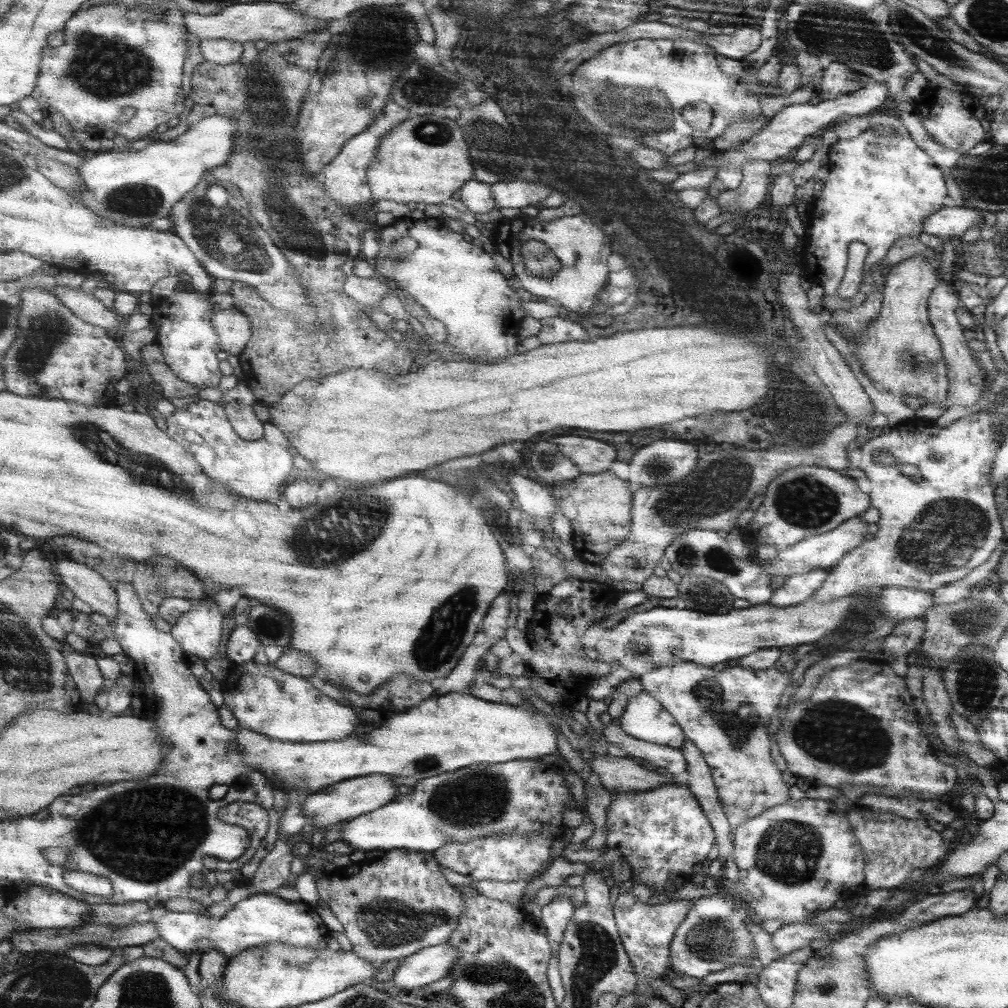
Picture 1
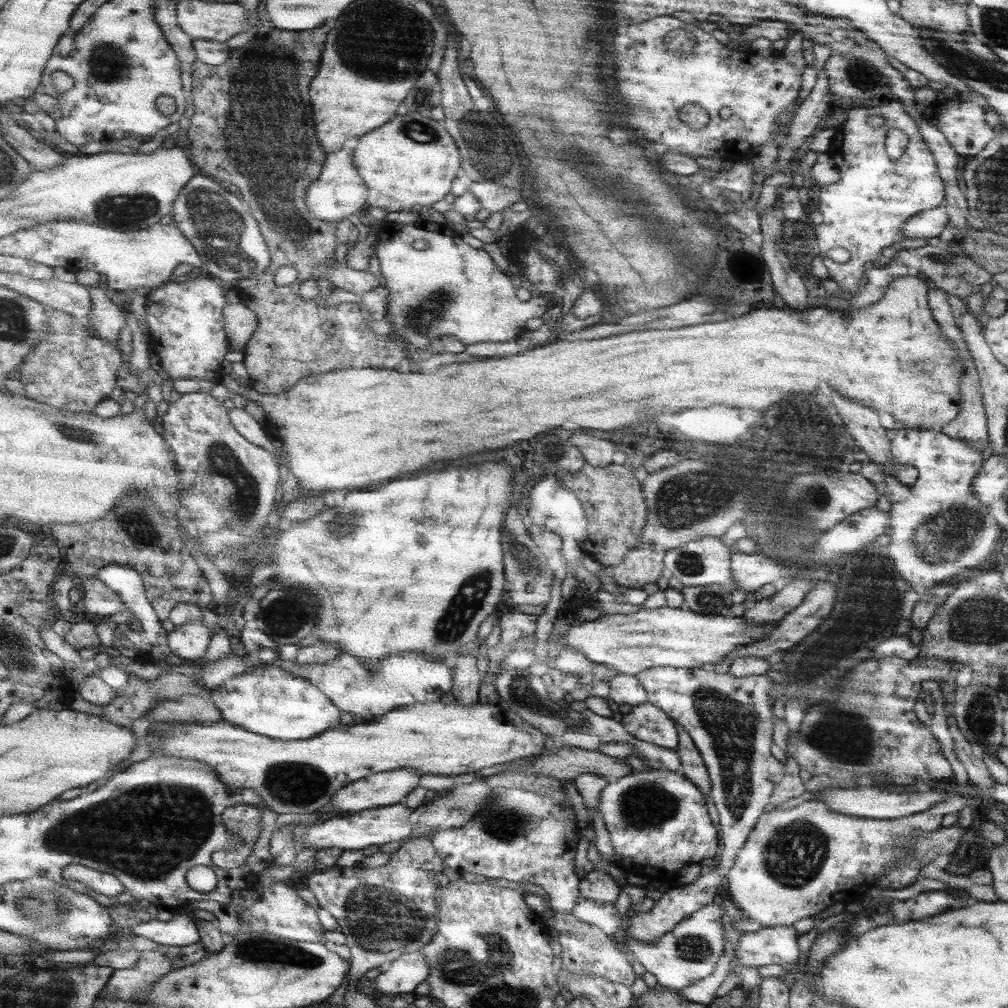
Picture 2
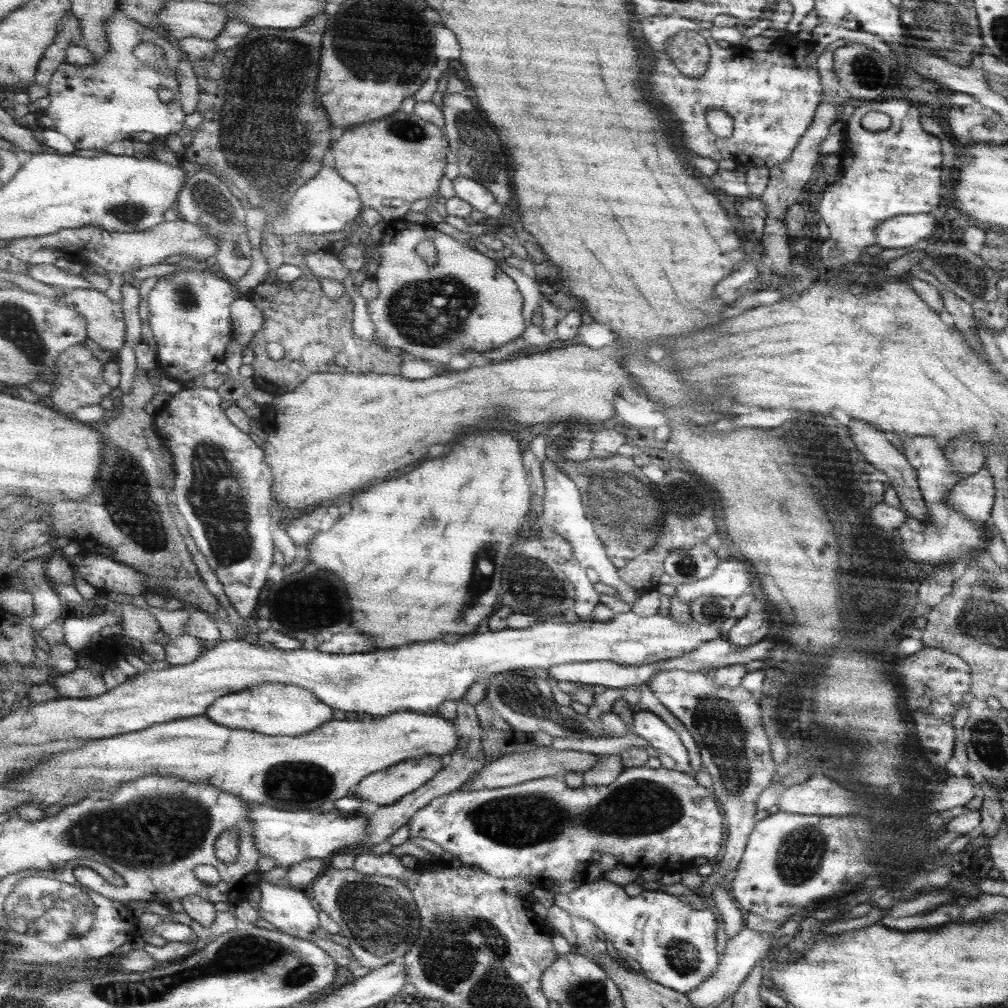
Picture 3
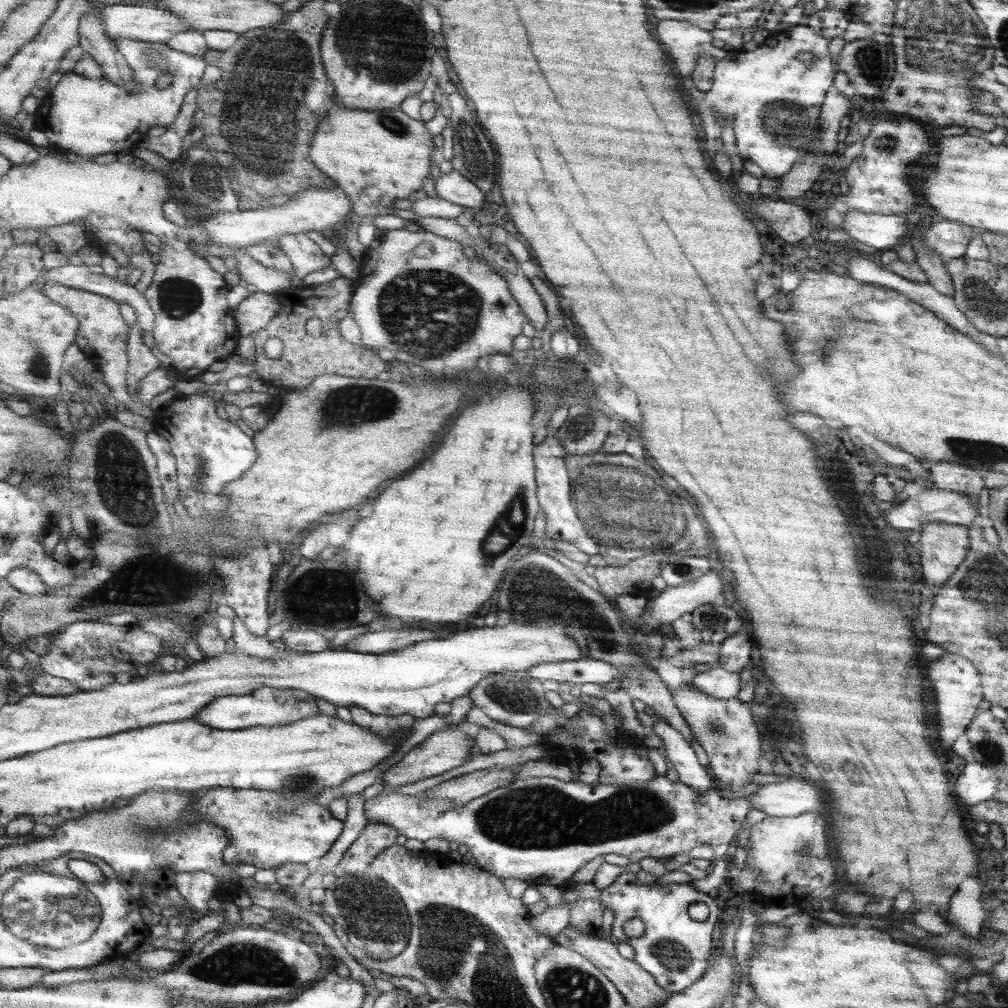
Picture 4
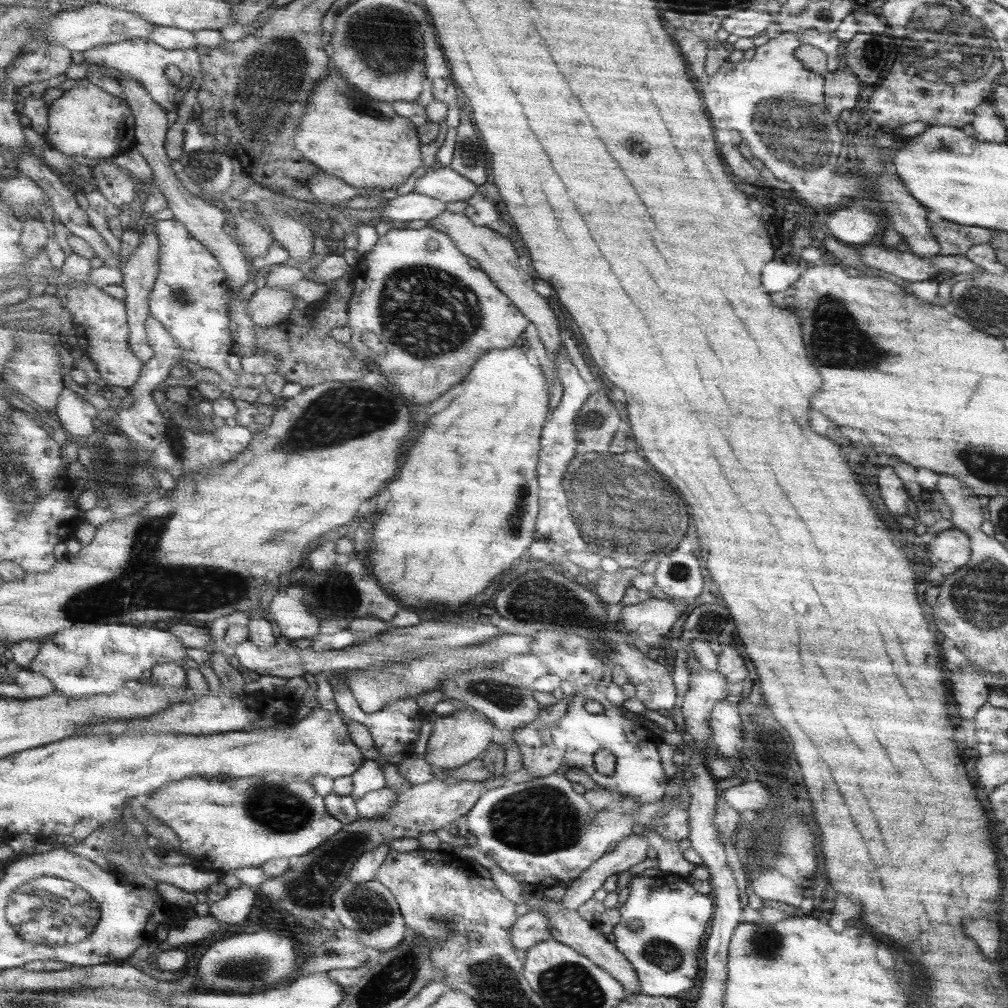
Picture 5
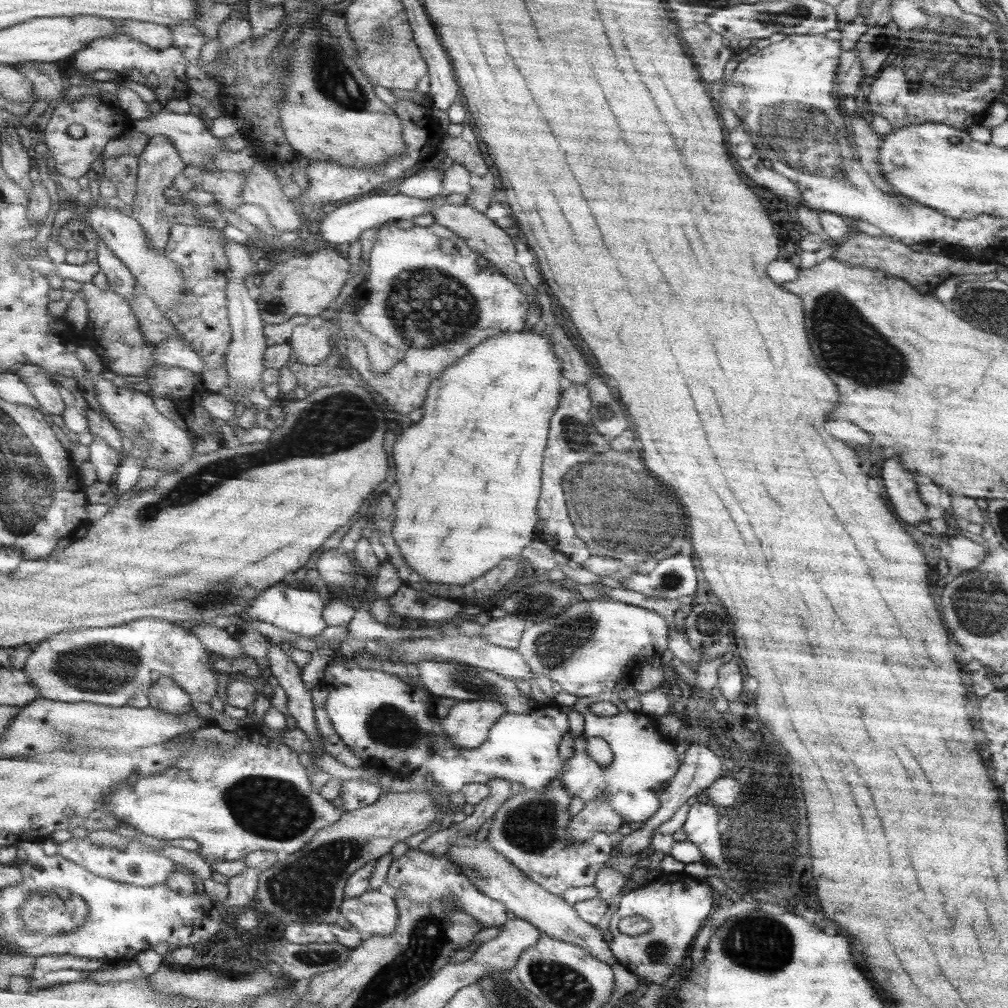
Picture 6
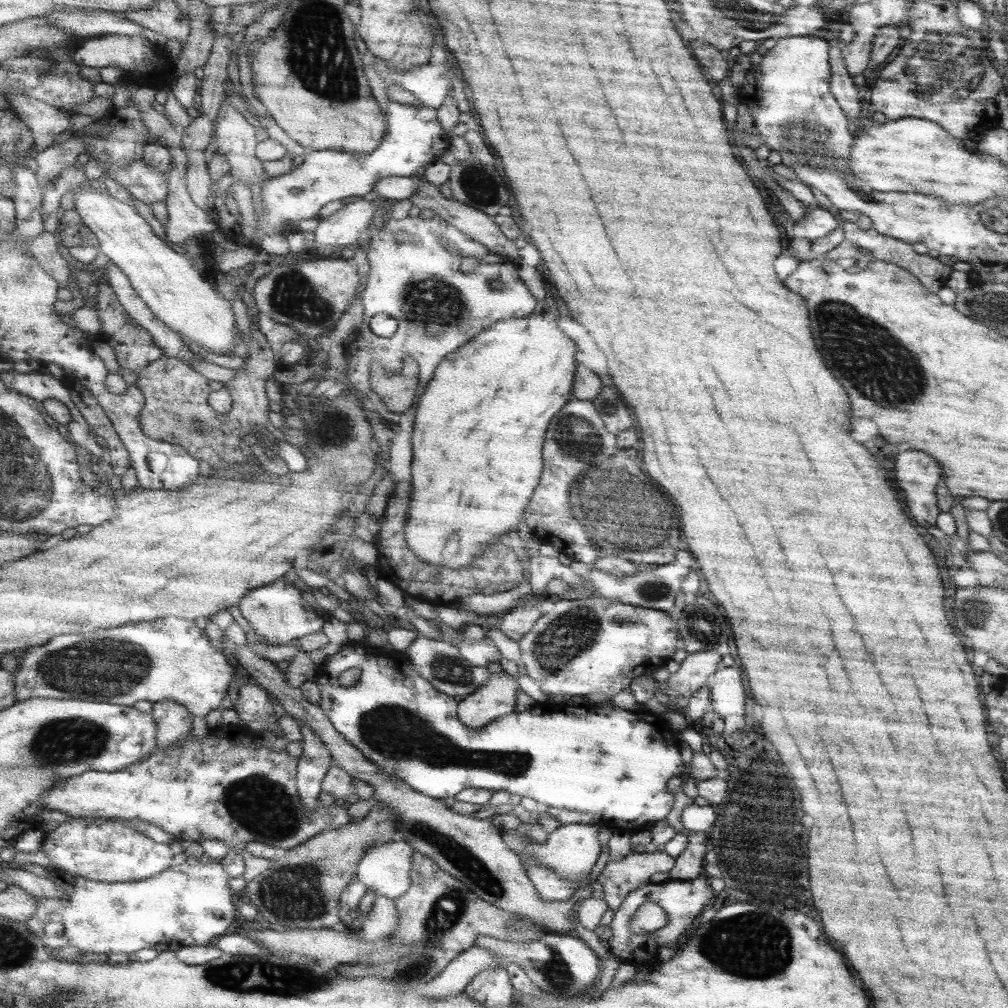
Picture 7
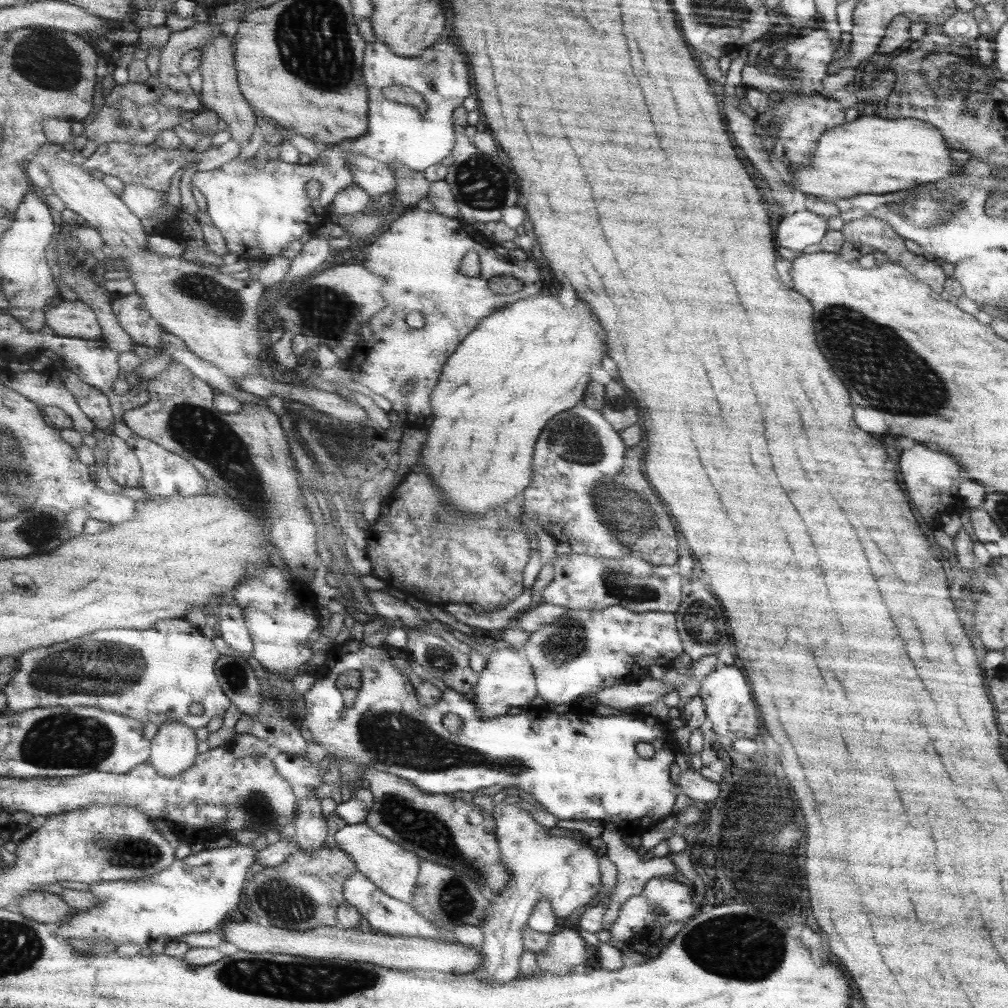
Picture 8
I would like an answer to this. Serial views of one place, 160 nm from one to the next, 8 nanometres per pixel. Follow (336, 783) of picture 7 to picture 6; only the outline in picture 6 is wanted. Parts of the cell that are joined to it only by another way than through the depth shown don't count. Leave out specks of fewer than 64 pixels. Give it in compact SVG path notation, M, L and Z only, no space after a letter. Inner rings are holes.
M362 779L345 780L340 797L346 811L355 811L375 804L382 796L384 790L379 784L371 784Z

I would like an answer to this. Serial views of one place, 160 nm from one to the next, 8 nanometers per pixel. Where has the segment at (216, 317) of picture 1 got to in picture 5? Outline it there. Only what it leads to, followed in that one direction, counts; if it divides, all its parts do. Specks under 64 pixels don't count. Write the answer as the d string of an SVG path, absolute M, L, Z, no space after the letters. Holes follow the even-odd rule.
M265 286L249 299L248 315L258 328L270 328L288 323L295 306L301 306L301 301L293 293Z

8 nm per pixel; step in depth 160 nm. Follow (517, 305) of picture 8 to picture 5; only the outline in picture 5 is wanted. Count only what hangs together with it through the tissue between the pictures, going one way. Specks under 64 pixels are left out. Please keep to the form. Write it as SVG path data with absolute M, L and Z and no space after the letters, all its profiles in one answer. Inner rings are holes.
M524 343L507 349L493 350L483 356L477 366L471 369L471 374L467 376L465 392L457 396L447 410L435 414L429 420L429 426L423 430L419 444L415 444L411 450L405 454L405 464L401 466L401 472L397 480L389 484L391 494L391 504L385 508L381 514L375 530L368 533L371 541L370 550L365 548L363 554L369 559L370 576L377 579L383 588L391 591L394 598L403 602L405 606L415 608L429 608L429 606L449 606L449 608L459 608L473 600L475 596L483 594L489 584L494 582L513 567L513 562L523 558L523 552L535 542L536 522L540 514L540 481L537 476L537 462L539 462L541 444L541 432L543 424L549 418L549 394L545 390L547 381L543 370L534 361L531 354L527 351Z

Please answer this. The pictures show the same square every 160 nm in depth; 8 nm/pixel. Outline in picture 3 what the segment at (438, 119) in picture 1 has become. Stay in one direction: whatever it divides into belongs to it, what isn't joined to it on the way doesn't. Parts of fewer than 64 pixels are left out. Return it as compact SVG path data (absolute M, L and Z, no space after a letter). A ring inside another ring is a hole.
M399 110L381 120L360 124L355 128L344 131L341 135L341 140L337 140L337 144L335 144L335 146L332 145L331 148L334 155L334 166L341 173L341 176L345 177L345 180L348 180L358 188L364 209L373 208L373 210L377 210L377 212L381 214L382 219L388 222L400 222L405 220L407 214L411 211L411 204L413 204L413 202L417 202L417 200L421 198L430 199L433 194L439 192L439 184L441 184L441 180L443 180L443 176L445 176L445 168L447 168L447 158L445 157L446 144L443 141L444 136L446 136L444 129L439 128L436 124L421 120L415 113L410 115L409 113Z

